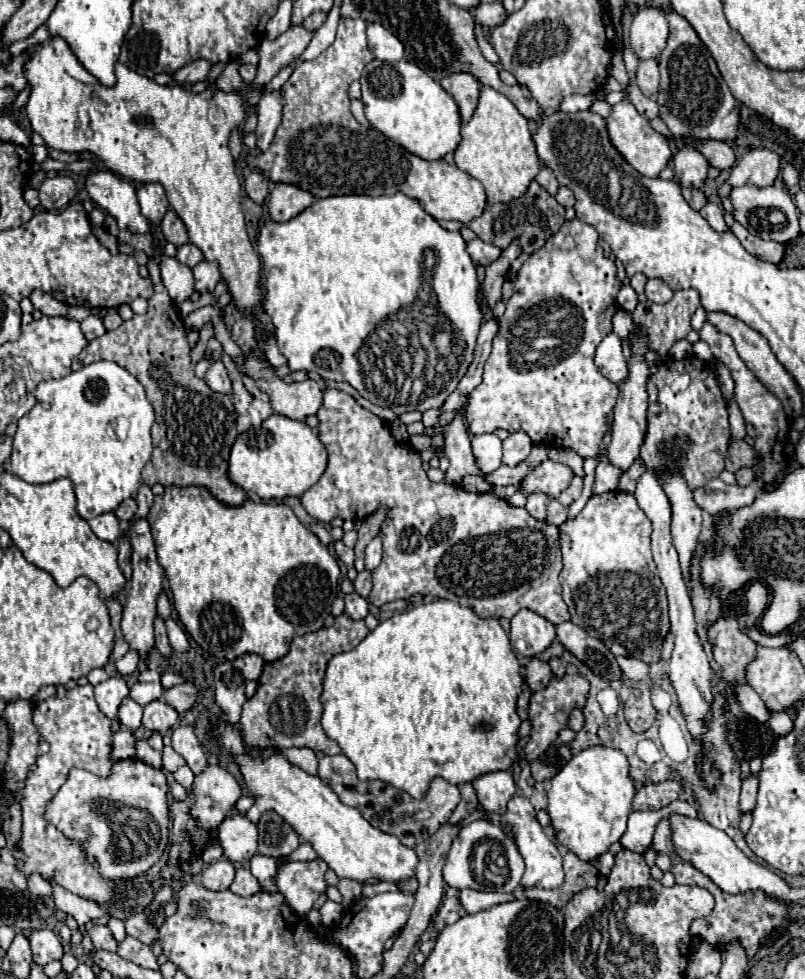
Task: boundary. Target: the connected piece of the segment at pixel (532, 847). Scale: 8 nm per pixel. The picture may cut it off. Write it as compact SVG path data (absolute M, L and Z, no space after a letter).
M516 795L510 803L504 815L496 815L496 813L488 813L490 821L494 825L506 825L504 831L514 831L516 835L516 845L520 855L526 861L526 871L522 875L520 885L522 887L542 887L542 889L558 889L564 883L564 871L562 871L562 855L560 849L548 839L548 835L544 833L544 829L540 827L540 823L536 821L536 809L532 807L532 803L522 797Z

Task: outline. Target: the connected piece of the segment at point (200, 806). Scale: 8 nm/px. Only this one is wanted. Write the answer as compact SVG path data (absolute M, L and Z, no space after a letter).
M208 765L198 773L188 793L194 797L190 815L206 831L216 829L242 795L238 781L220 765Z

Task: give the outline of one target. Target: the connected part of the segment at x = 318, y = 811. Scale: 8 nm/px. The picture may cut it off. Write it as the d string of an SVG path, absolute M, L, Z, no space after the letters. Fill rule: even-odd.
M212 717L206 739L214 741L214 745L234 757L240 773L244 777L246 787L254 793L254 805L246 813L254 823L260 819L264 811L273 809L284 821L302 837L304 843L310 843L320 859L342 879L354 879L364 883L366 879L380 879L388 883L408 881L416 875L418 857L414 849L400 843L396 835L388 835L380 829L374 829L356 807L344 805L338 795L332 791L328 783L324 783L318 775L310 775L300 767L292 765L278 747L268 757L254 755L256 747L250 747L242 739L242 731L224 721L222 717Z

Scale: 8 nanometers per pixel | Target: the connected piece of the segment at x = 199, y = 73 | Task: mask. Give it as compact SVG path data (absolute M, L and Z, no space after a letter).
M194 61L182 69L178 69L172 79L174 83L180 83L180 85L192 85L192 83L198 83L198 81L204 81L208 71L210 71L212 65L208 65L208 61Z

